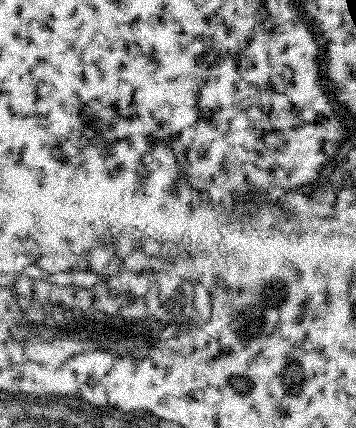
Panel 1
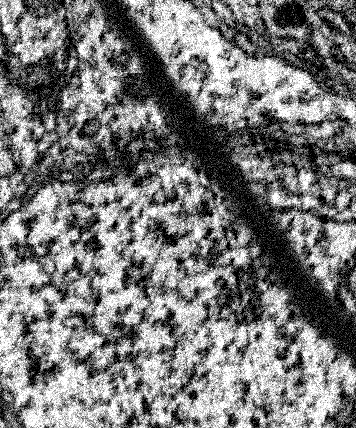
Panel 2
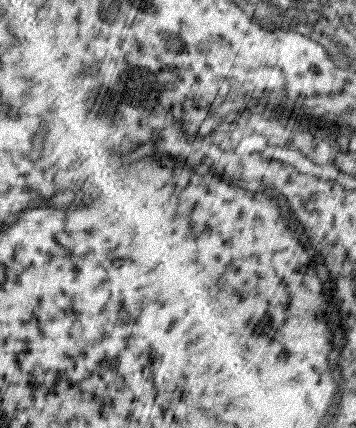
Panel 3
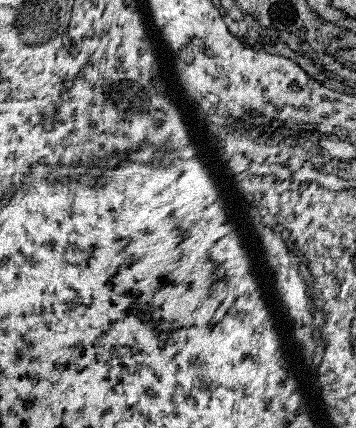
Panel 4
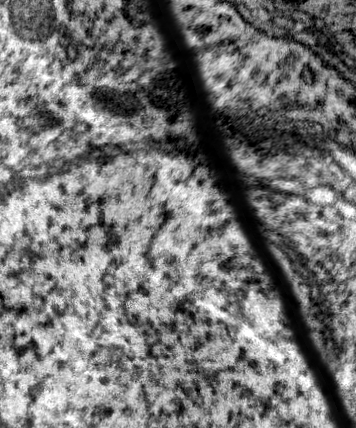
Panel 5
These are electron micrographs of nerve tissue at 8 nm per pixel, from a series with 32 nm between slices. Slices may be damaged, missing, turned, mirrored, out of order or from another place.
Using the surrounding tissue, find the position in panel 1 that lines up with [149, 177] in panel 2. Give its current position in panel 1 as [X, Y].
[223, 206]

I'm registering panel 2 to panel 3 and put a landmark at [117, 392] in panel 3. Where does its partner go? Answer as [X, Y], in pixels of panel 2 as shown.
[131, 364]

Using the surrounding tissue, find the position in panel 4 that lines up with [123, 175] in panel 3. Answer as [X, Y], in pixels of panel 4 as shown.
[167, 179]

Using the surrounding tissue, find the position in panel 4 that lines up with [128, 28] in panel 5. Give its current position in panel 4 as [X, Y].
[125, 10]

